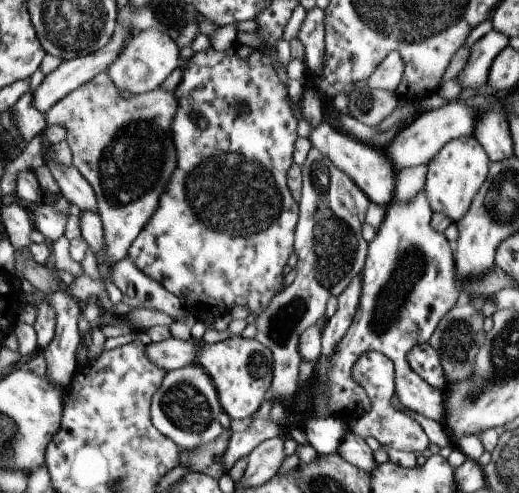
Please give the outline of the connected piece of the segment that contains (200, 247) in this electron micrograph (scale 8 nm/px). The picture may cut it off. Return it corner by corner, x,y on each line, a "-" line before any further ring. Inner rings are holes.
233,43
224,51
216,51
210,46
204,50
194,52
187,60
180,62
182,70
181,80
173,89
176,98
176,111
172,116
169,128
173,139
176,169
172,177
159,195
159,200
150,216
150,219
140,229
127,251
127,256
133,261
136,269
146,274
150,279
156,280
168,293
178,298
185,312
194,318
202,319
210,316
212,319
219,315
226,315
234,305
246,307
249,313
258,317
268,302
282,291
282,269
286,259
293,252
294,228
297,224
298,204
292,199
286,180
286,172
292,163
292,145
296,139
297,119
293,116
291,101
286,95
286,90
278,82
276,71
272,66
270,54
262,48
251,48
240,43
-
238,99
244,99
247,104
245,112
239,112
235,104

